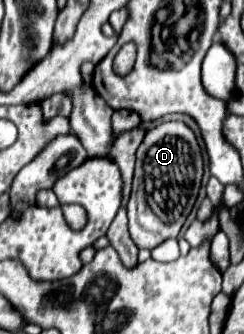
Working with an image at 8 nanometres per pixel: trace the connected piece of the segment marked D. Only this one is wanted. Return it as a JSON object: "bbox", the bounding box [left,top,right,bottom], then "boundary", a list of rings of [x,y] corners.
{"bbox":[129,121,203,251],"boundary":[[[167,121],[167,123],[159,123],[157,127],[145,133],[145,139],[137,149],[137,163],[135,163],[135,175],[133,175],[133,199],[129,205],[129,209],[135,207],[135,213],[137,213],[135,219],[137,219],[139,231],[135,231],[135,223],[131,223],[131,239],[139,249],[151,251],[165,239],[179,235],[199,195],[201,179],[203,179],[203,155],[201,155],[199,141],[189,125],[185,125],[183,121]]]}

